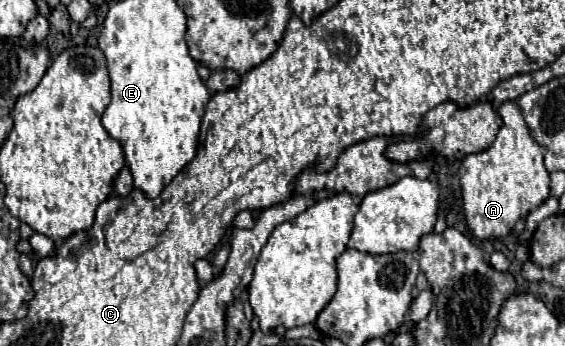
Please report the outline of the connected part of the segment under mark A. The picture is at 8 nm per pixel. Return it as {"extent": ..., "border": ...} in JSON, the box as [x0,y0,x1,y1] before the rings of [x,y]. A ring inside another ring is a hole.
{"extent":[459,100,549,238],"border":[[[507,100],[497,108],[503,120],[493,144],[475,154],[467,154],[459,166],[463,208],[467,224],[477,238],[505,238],[515,222],[543,204],[549,196],[549,172],[543,166],[545,148],[533,140],[517,102]]]}

